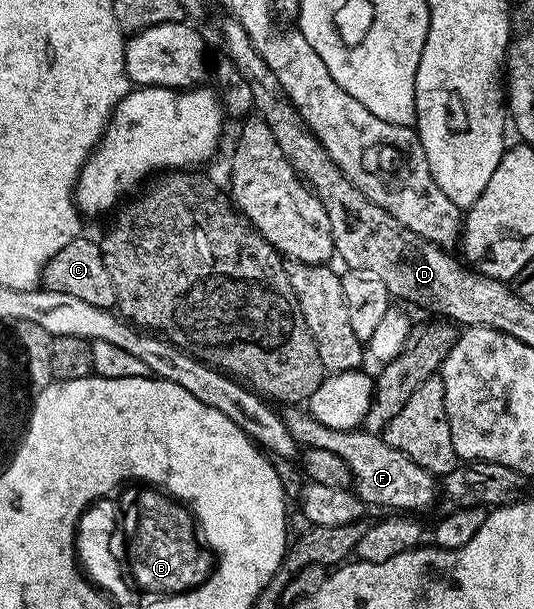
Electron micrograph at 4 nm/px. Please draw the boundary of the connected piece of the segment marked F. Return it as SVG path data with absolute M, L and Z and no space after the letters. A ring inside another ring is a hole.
M287 408L281 415L288 431L299 444L307 448L325 448L349 464L353 489L368 507L388 506L391 512L415 512L411 510L423 510L426 506L436 505L436 475L421 468L421 464L413 464L405 452L397 452L397 448L393 448L379 434L371 434L362 428L329 428L303 408Z

